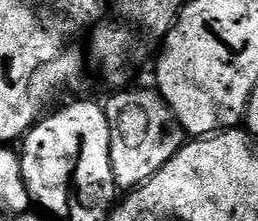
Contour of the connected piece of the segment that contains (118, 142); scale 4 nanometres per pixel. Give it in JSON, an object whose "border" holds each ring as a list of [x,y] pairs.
{"border":[[[149,89],[117,91],[103,108],[109,124],[109,158],[118,190],[132,191],[150,181],[186,144],[185,128],[161,94]]]}

